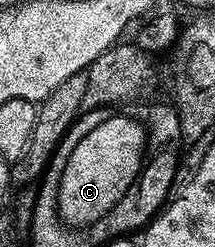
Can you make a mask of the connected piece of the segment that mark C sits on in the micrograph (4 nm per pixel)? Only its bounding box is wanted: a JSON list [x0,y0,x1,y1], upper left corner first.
[58,115,147,227]

